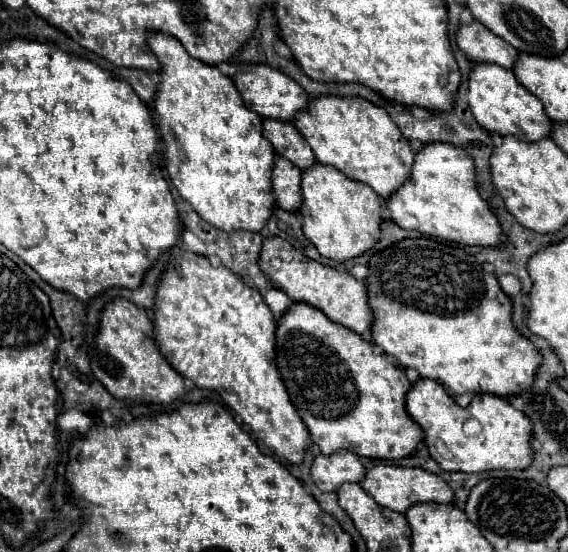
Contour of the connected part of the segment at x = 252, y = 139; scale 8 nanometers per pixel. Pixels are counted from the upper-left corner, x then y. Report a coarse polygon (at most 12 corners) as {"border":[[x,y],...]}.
{"border":[[149,32],[171,184],[261,230],[275,152],[217,66]]}

